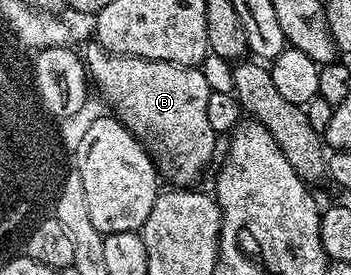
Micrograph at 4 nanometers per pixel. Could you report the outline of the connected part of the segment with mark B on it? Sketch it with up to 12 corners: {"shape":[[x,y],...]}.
{"shape":[[112,55],[90,82],[187,189],[215,151],[199,67]]}

